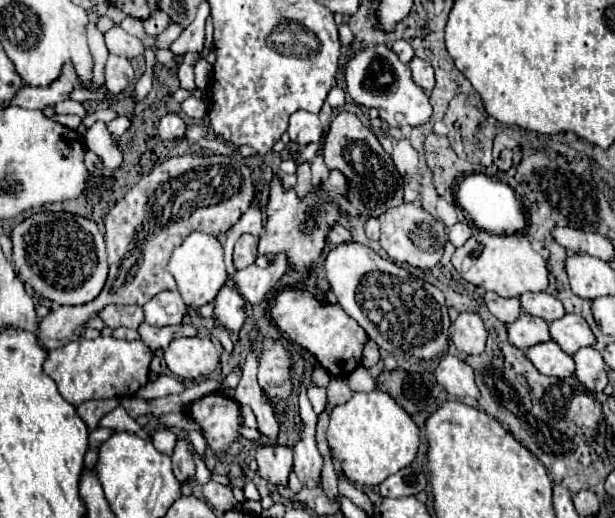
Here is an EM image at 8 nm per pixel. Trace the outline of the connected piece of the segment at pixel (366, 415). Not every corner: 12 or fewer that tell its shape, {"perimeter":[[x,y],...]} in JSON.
{"perimeter":[[382,390],[332,410],[326,440],[352,484],[412,464],[420,428]]}

